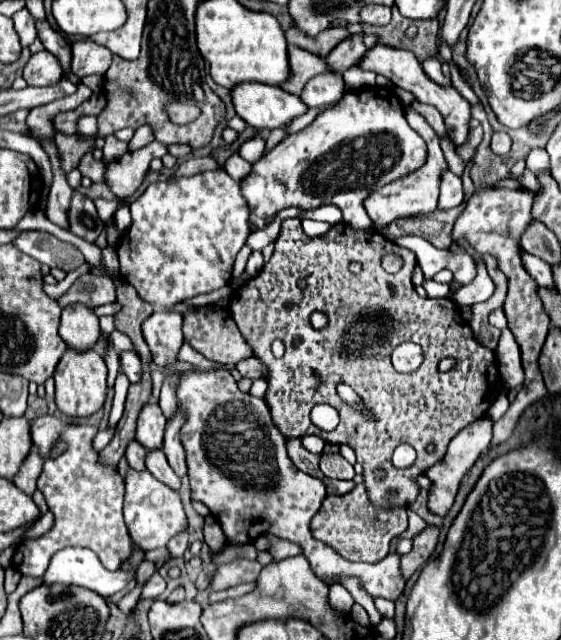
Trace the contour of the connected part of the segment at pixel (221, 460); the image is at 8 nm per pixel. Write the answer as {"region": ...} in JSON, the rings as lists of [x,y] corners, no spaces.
{"region":[[[155,311],[145,323],[143,323],[143,337],[151,349],[153,363],[163,367],[165,375],[179,375],[181,381],[177,381],[177,403],[179,407],[185,407],[185,427],[181,427],[181,443],[187,453],[187,469],[189,469],[189,481],[191,481],[191,499],[203,501],[211,513],[215,515],[217,523],[223,527],[227,541],[235,545],[245,545],[255,541],[263,533],[277,535],[281,539],[287,539],[291,543],[297,543],[303,549],[303,555],[309,559],[311,569],[317,577],[323,579],[323,583],[333,585],[335,577],[357,577],[361,587],[373,597],[381,599],[397,599],[403,593],[405,581],[399,573],[399,553],[391,551],[383,561],[369,565],[369,563],[351,563],[337,555],[329,545],[315,541],[309,531],[309,521],[321,507],[321,501],[325,499],[325,485],[305,475],[303,471],[297,471],[293,467],[293,461],[287,455],[287,449],[283,445],[283,435],[275,427],[269,415],[269,407],[265,399],[253,397],[249,393],[241,393],[237,389],[237,383],[233,375],[225,369],[213,371],[213,373],[201,373],[201,371],[171,371],[171,365],[175,365],[177,351],[183,345],[183,333],[181,333],[181,313],[177,311]]]}

